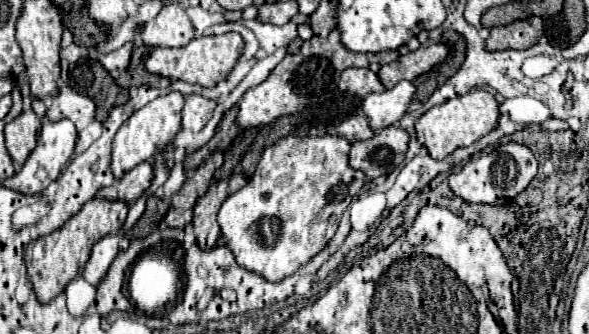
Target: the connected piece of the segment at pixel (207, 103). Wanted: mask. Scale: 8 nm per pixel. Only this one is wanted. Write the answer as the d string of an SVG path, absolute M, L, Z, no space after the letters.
M189 95L185 97L185 107L183 107L183 121L181 121L181 129L183 131L201 131L205 127L205 123L209 121L213 109L215 109L215 101L201 97L201 95Z

